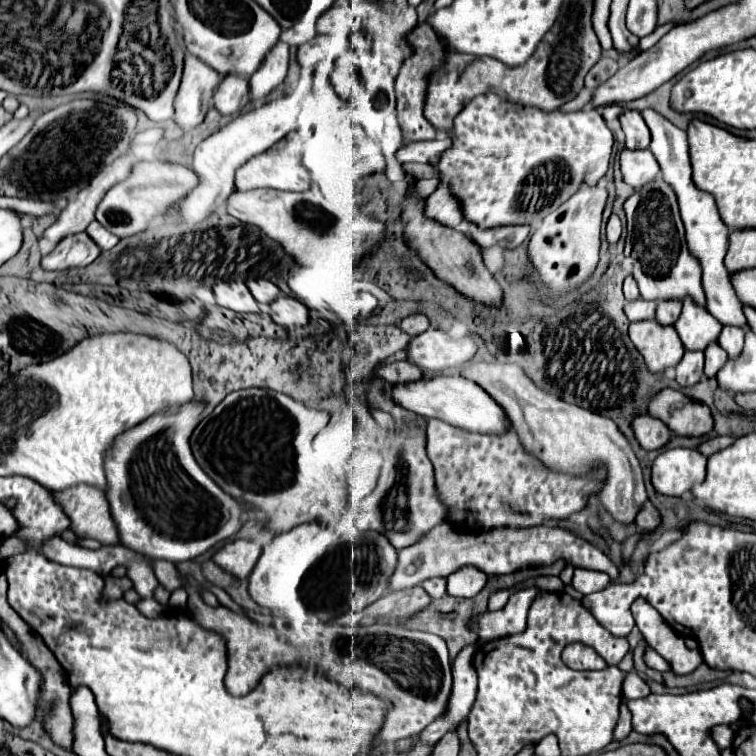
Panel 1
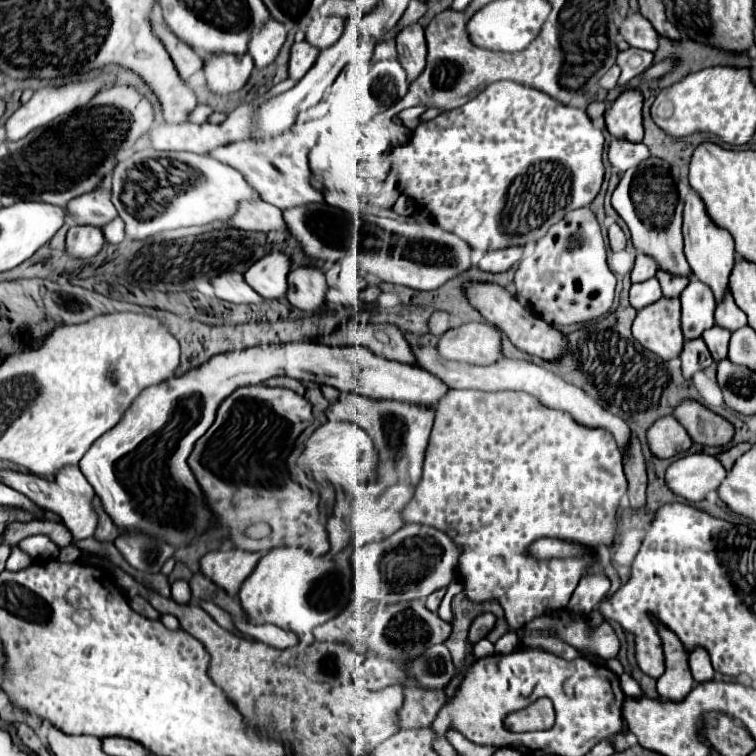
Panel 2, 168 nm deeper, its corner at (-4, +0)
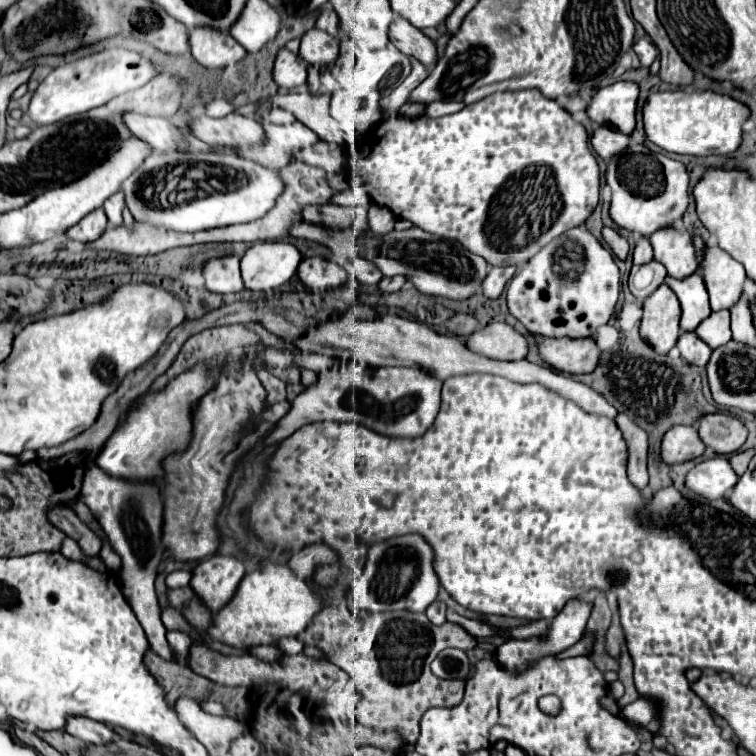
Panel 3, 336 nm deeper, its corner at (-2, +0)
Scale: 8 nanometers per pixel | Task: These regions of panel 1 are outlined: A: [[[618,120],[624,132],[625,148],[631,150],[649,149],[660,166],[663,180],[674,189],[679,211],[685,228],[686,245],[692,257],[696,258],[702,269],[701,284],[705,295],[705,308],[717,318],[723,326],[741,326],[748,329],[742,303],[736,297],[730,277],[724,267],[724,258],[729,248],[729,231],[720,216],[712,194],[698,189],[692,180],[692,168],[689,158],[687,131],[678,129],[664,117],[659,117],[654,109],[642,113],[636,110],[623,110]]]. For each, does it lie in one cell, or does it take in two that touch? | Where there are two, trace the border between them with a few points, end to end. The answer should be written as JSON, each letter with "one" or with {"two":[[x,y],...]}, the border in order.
{"A":{"two":[[641,113],[641,118],[649,130],[648,148]]}}

